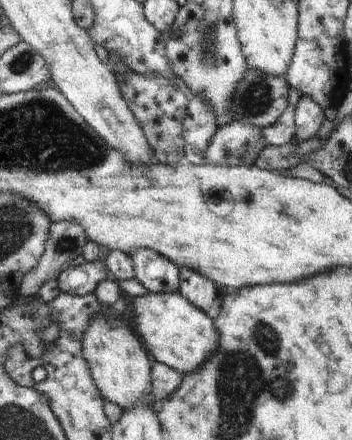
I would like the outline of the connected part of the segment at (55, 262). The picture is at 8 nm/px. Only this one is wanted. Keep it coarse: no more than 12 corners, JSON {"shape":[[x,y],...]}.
{"shape":[[53,224],[39,264],[23,277],[17,297],[38,296],[84,253],[80,224]]}

